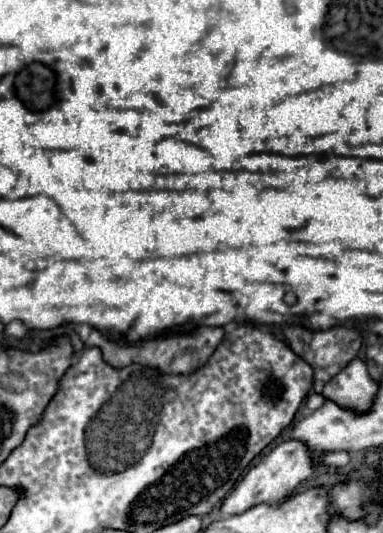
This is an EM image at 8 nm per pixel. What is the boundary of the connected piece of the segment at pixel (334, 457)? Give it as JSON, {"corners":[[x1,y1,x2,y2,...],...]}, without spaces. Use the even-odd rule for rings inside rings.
{"corners":[[327,452,327,456,323,456,323,464,333,466,333,468,343,468,349,464,348,452]]}

